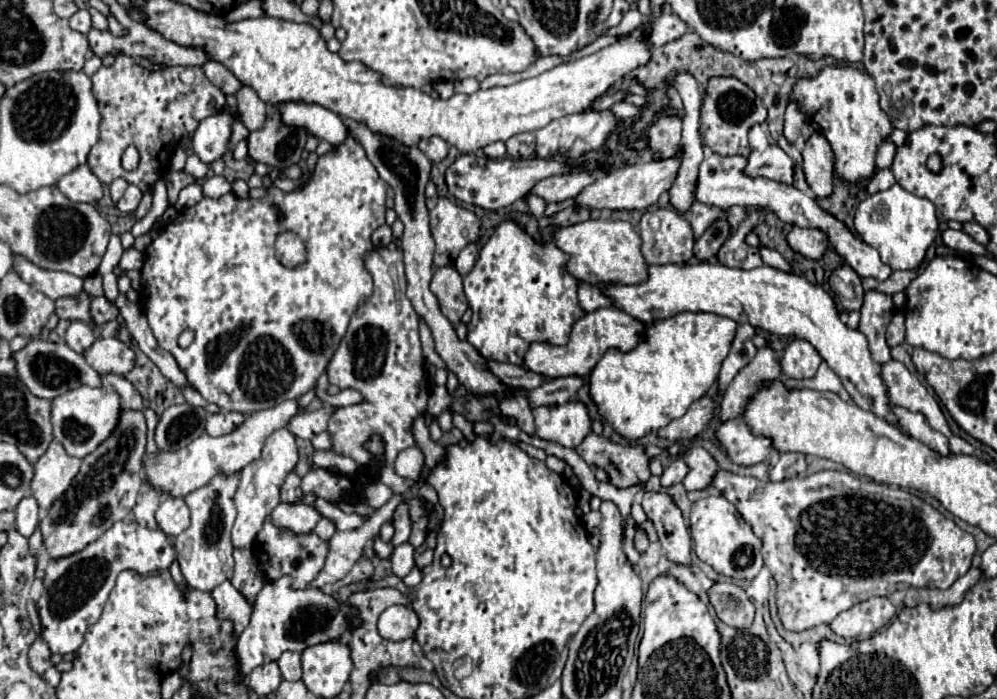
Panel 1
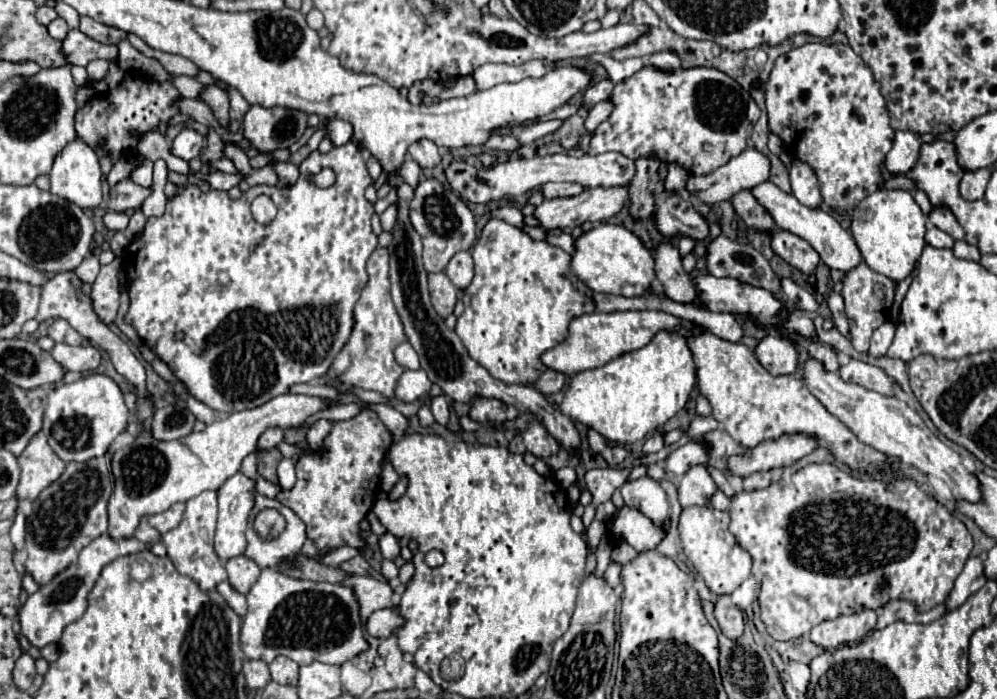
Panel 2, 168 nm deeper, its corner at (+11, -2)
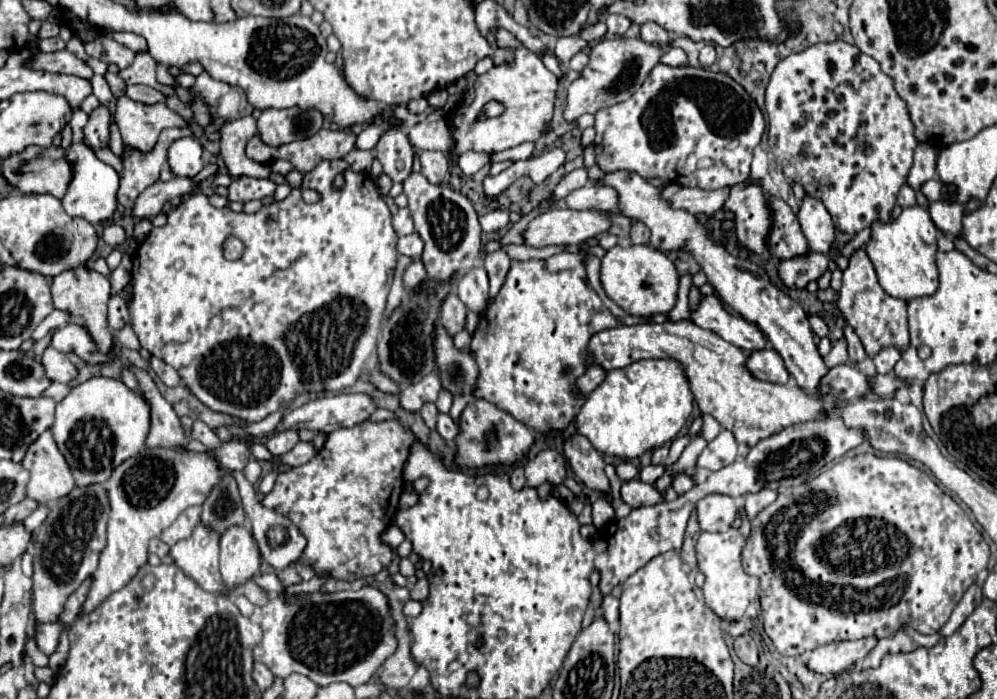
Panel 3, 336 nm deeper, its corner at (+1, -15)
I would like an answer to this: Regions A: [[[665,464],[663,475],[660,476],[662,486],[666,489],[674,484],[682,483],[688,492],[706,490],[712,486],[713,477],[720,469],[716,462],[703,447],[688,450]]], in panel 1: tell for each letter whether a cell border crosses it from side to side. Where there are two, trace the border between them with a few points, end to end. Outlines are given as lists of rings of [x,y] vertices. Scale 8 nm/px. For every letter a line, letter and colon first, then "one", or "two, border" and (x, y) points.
A: two, border (678, 456), (689, 467), (689, 470), (681, 480), (682, 482)

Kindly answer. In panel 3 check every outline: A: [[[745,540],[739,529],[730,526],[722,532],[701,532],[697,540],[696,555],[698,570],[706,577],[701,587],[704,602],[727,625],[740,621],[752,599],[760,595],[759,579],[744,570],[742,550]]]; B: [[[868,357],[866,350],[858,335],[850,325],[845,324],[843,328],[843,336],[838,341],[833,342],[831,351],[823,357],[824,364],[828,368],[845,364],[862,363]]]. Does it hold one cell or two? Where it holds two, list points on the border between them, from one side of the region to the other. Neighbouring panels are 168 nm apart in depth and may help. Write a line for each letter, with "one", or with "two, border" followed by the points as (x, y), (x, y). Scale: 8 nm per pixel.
A: one
B: two, border (843, 335), (846, 349), (850, 362)

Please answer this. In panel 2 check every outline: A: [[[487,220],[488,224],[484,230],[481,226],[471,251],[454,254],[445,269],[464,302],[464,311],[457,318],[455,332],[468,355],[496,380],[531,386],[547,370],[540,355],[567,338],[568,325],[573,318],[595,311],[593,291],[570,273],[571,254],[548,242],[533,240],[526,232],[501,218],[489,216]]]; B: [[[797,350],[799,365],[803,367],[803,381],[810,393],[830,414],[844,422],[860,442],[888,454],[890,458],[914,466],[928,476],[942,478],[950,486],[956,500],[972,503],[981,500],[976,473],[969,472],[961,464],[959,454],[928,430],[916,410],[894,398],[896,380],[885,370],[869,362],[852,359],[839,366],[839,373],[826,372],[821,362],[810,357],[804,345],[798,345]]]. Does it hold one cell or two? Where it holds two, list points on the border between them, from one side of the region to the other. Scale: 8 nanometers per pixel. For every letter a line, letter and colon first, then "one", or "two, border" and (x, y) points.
A: two, border (471, 251), (473, 275), (469, 284), (460, 292)
B: two, border (839, 373), (838, 375), (844, 381), (857, 383), (883, 395), (893, 396)

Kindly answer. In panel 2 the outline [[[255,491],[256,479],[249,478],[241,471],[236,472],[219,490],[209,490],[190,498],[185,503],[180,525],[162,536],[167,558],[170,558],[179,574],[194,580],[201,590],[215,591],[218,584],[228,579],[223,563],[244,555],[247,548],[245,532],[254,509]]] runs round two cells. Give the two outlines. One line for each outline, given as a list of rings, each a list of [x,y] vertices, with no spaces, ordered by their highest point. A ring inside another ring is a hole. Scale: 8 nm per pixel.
[[[241,471],[233,474],[217,490],[218,515],[215,529],[214,548],[220,561],[225,563],[230,558],[244,555],[247,548],[245,532],[249,526],[249,516],[254,509],[254,496],[256,491],[256,479],[249,478]]]
[[[209,490],[199,496],[190,498],[185,503],[185,509],[180,525],[162,536],[162,544],[166,546],[168,557],[176,570],[182,576],[187,576],[198,584],[201,590],[215,591],[221,582],[228,579],[225,566],[215,553],[214,538],[217,525],[218,504],[217,491]]]

